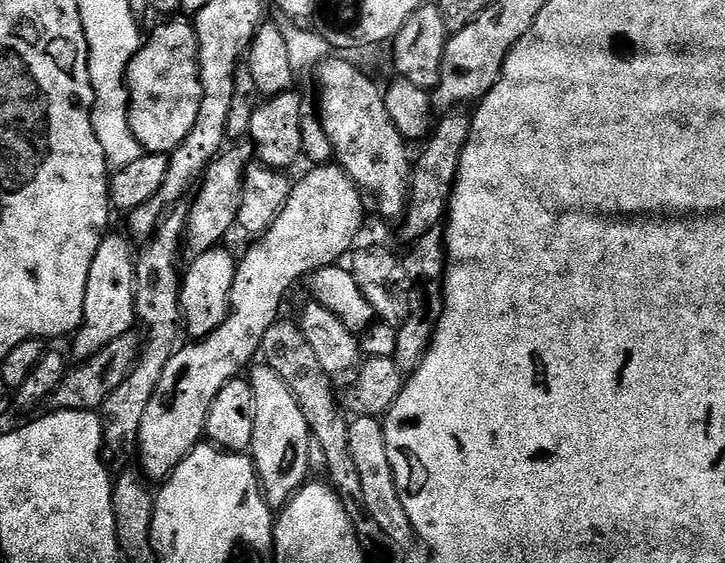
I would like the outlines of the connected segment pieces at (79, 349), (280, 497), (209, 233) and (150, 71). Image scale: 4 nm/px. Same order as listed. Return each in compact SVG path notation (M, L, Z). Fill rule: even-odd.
M105 235L90 264L86 282L86 302L83 304L83 322L76 330L72 343L71 357L78 362L88 360L98 350L104 349L137 325L135 292L135 259L131 243L125 235Z
M260 362L247 373L246 379L252 385L254 394L254 434L250 459L256 468L260 489L264 492L268 507L280 510L309 479L308 455L312 450L314 452L314 437L298 406L298 399L277 371L265 362Z
M251 143L225 147L220 155L208 165L198 187L195 189L196 201L188 208L188 230L184 238L184 248L189 257L206 254L206 250L217 247L220 240L238 224L240 215L240 194L244 191L244 177L254 149Z
M168 18L146 39L134 54L128 67L126 83L128 86L128 117L134 130L134 138L144 147L148 154L170 154L180 146L186 134L194 130L194 122L198 122L198 110L202 106L202 82L200 81L200 63L198 62L198 38L195 27L184 20Z

